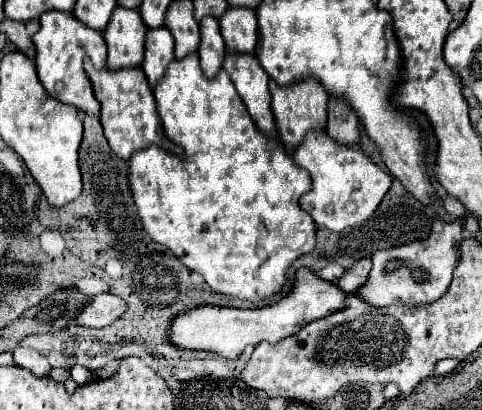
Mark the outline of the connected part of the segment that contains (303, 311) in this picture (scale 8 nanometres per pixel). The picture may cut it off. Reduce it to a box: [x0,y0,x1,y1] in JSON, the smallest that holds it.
[168,269,346,359]

